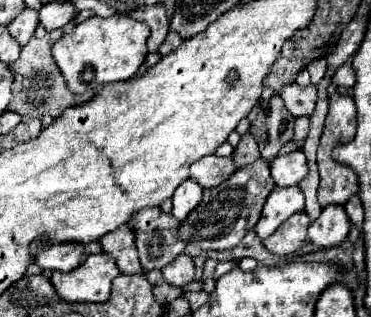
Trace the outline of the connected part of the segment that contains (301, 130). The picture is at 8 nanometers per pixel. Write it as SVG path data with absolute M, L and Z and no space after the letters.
M297 118L295 120L295 138L293 138L293 142L297 146L303 146L305 138L307 138L307 132L309 132L309 118Z

